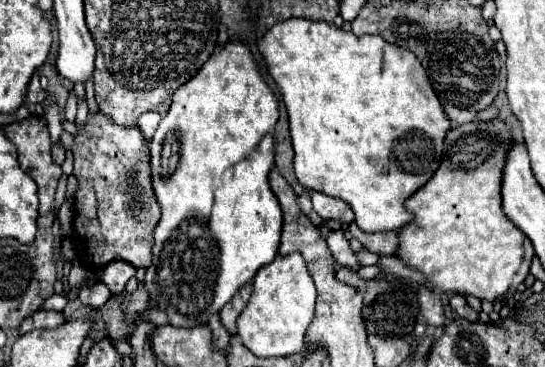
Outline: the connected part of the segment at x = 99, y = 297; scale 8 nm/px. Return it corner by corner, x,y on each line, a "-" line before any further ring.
97,281
93,287
83,285
81,291
79,291
79,299
81,299
81,303
87,305
87,307
93,307
93,309
103,307
103,305
107,303
109,297
111,297
111,291
109,291
107,285
101,283
101,281

